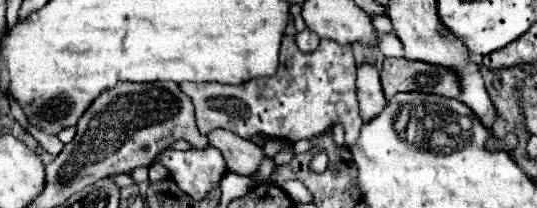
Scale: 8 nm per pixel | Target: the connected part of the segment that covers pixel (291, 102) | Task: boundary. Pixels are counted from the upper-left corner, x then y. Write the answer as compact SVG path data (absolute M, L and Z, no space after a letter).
M285 34L281 42L279 70L273 76L253 78L237 86L219 82L183 82L181 90L195 104L201 134L225 128L241 138L267 134L277 140L297 142L341 122L345 126L345 146L351 148L363 124L355 88L353 48L351 44L341 46L335 40L321 40L317 50L301 52L295 38Z

